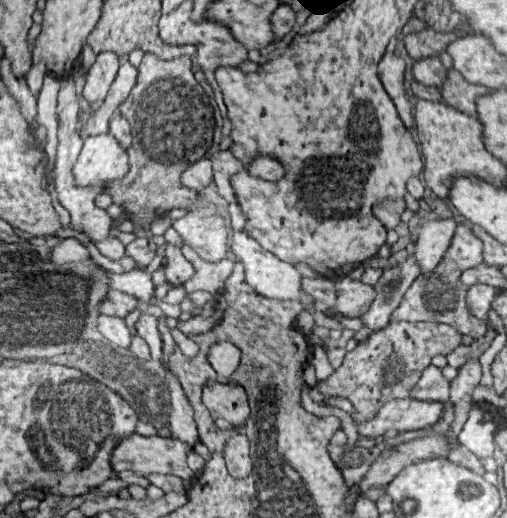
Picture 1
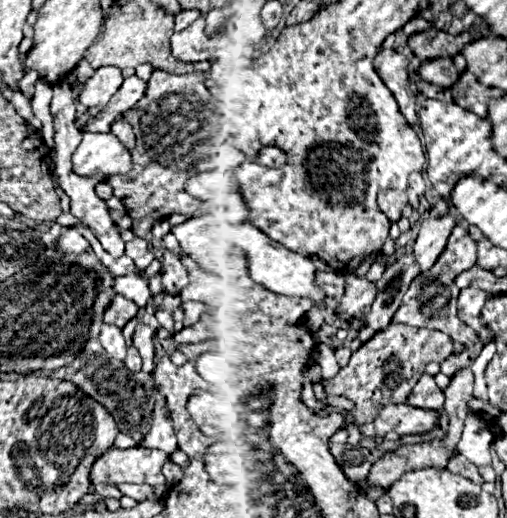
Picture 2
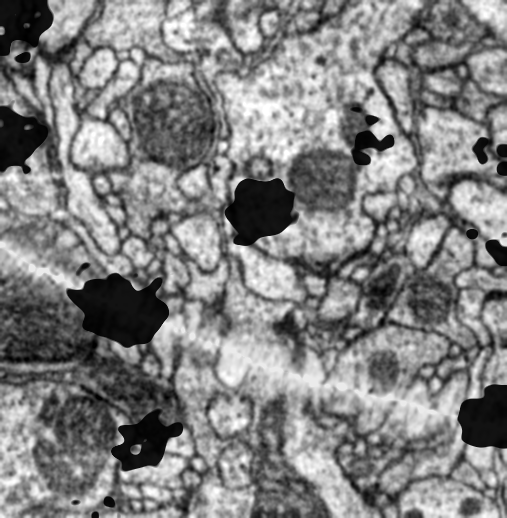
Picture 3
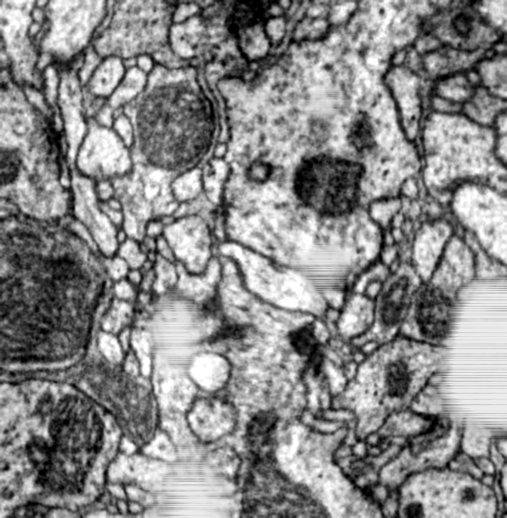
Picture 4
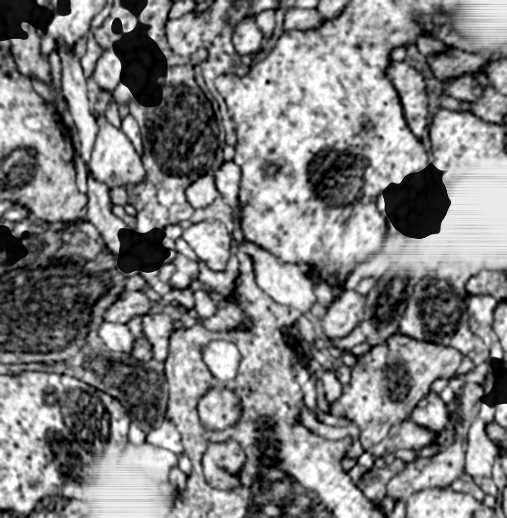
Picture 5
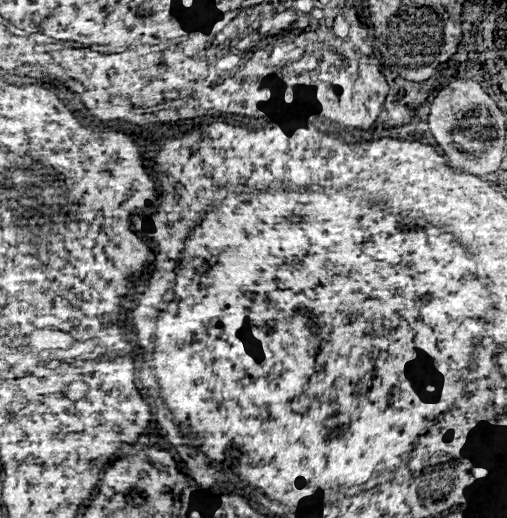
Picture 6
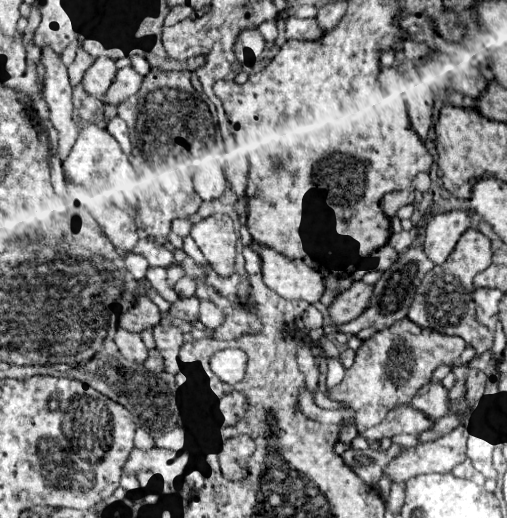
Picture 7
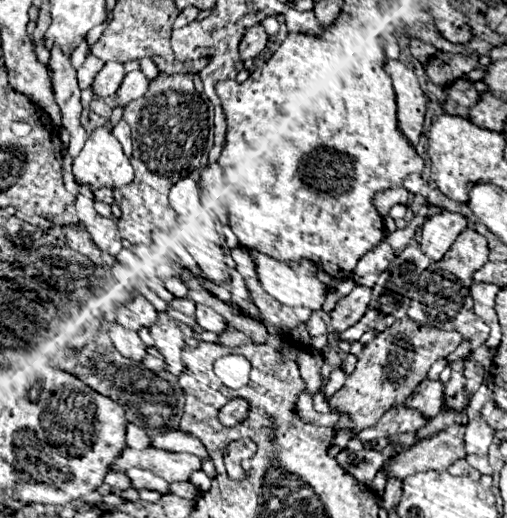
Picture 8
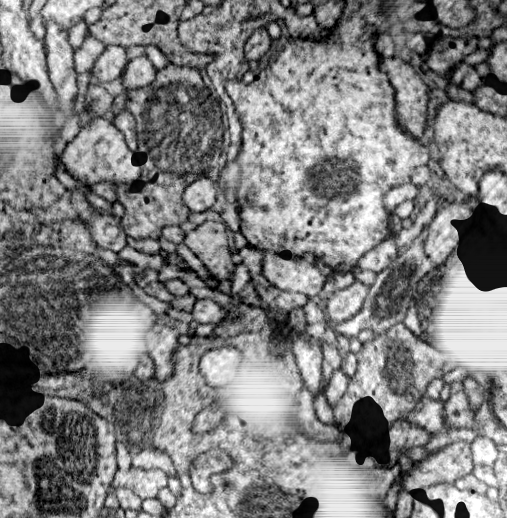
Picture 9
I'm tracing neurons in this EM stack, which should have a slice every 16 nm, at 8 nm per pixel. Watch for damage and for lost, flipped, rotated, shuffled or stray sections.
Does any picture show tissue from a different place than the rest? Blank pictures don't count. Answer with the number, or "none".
6

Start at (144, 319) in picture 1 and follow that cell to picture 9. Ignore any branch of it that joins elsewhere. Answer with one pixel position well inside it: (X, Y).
(164, 342)

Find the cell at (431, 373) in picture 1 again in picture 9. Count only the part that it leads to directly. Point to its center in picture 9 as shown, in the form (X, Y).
(428, 415)

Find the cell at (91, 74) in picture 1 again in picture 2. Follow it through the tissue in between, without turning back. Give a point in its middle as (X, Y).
(103, 87)

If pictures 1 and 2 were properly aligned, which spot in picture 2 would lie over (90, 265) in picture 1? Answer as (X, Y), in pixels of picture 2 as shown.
(93, 260)

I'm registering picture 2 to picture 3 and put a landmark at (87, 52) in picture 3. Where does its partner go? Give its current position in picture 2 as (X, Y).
(90, 73)

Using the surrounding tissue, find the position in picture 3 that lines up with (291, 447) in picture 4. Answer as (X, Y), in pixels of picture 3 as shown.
(296, 440)

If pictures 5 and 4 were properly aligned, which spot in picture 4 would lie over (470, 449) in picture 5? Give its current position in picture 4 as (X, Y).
(466, 433)

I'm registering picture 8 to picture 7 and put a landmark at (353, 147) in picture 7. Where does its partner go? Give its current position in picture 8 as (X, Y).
(341, 141)

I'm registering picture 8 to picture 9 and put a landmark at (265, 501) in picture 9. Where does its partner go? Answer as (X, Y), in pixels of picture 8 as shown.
(276, 482)

